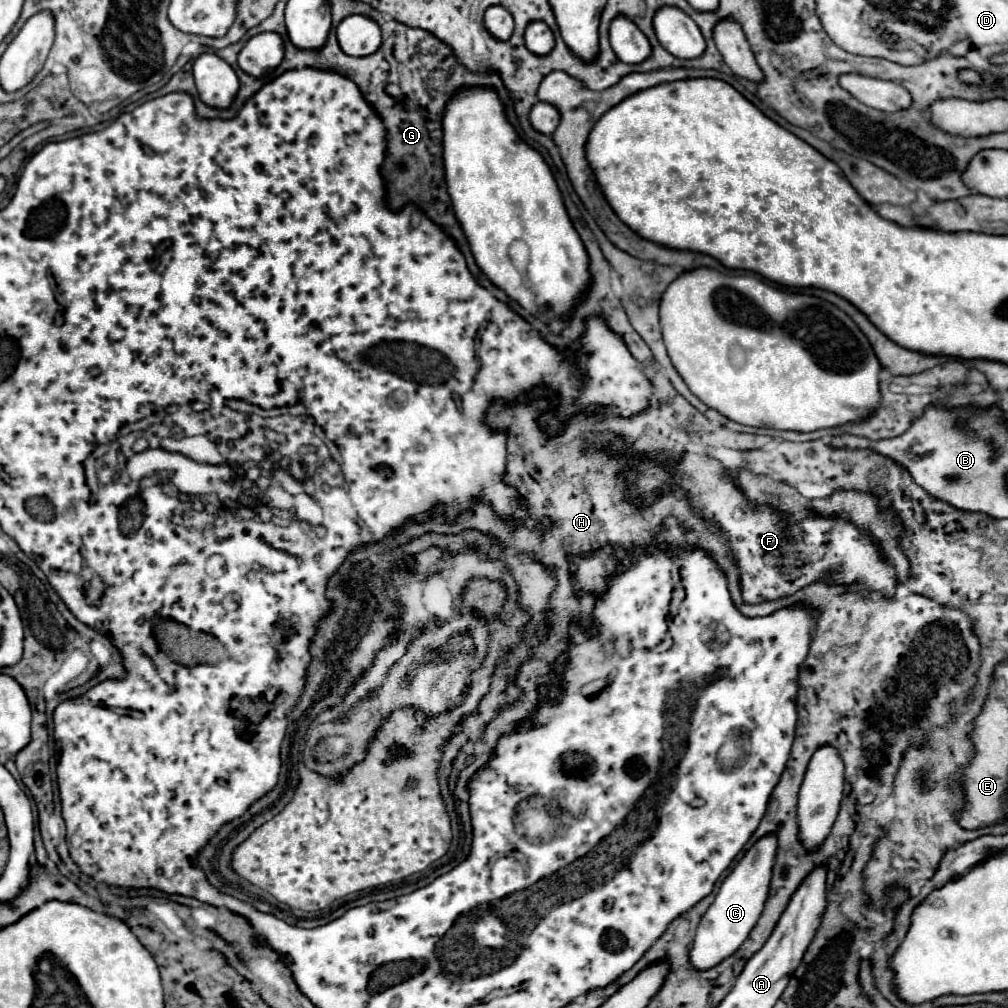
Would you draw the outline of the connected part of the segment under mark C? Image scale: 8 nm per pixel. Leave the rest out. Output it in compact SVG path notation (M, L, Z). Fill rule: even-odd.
M766 834L762 836L746 854L744 858L736 864L736 868L726 876L722 882L716 900L710 904L706 914L700 920L700 926L696 930L696 938L690 946L690 962L696 970L708 970L734 954L740 944L748 938L750 930L756 926L766 898L768 898L768 888L770 888L770 870L774 866L778 850L778 838L776 834Z

